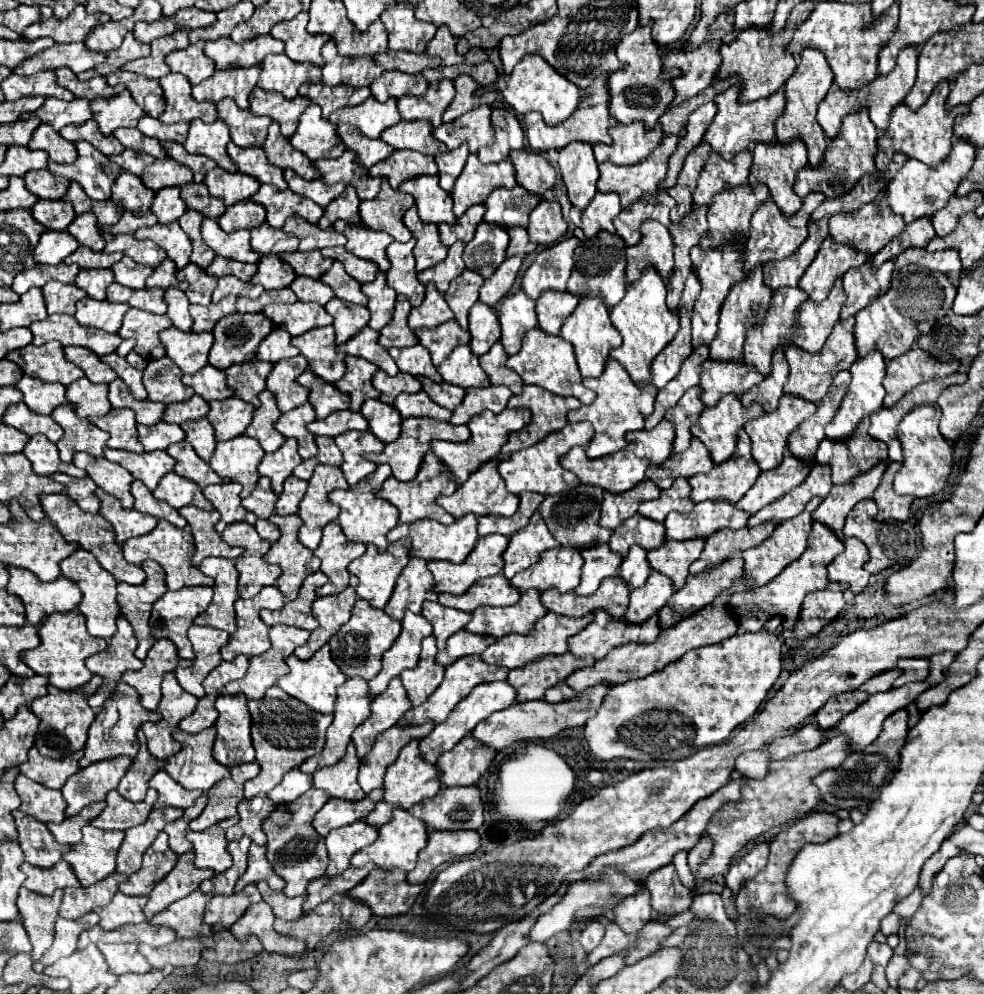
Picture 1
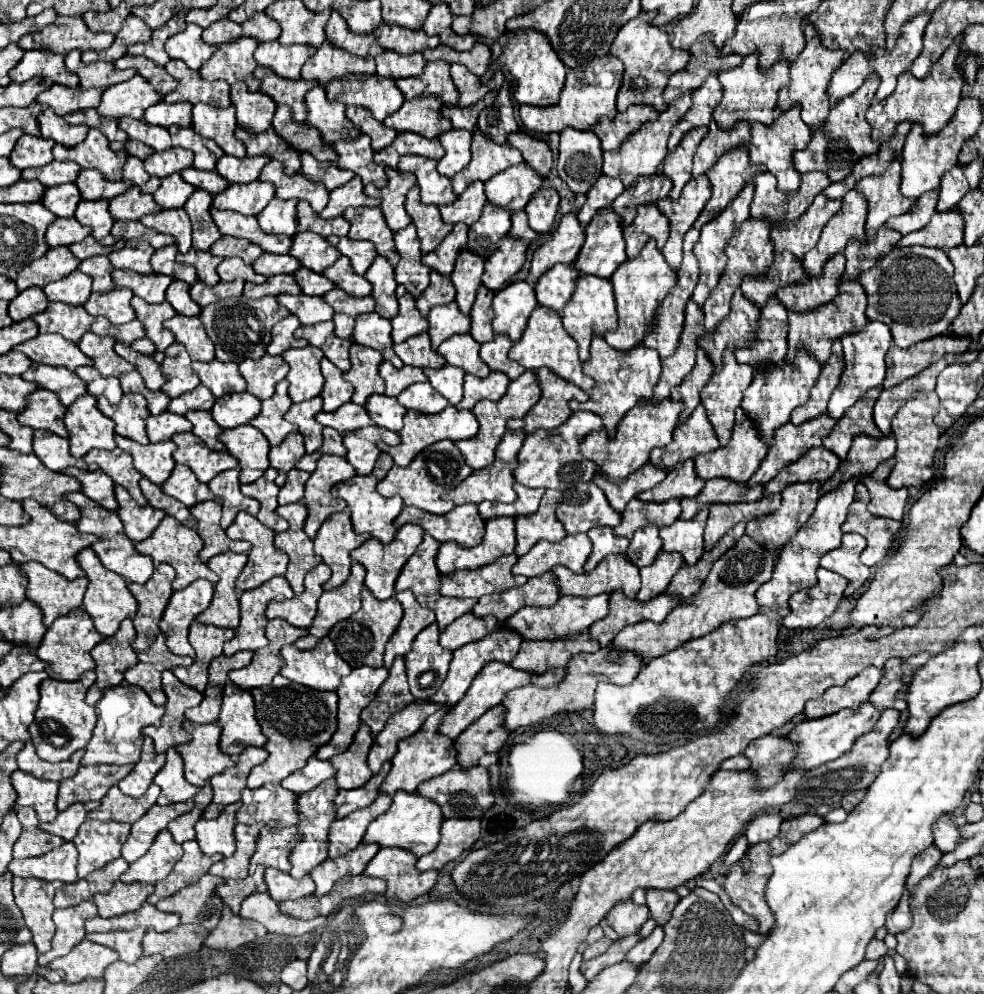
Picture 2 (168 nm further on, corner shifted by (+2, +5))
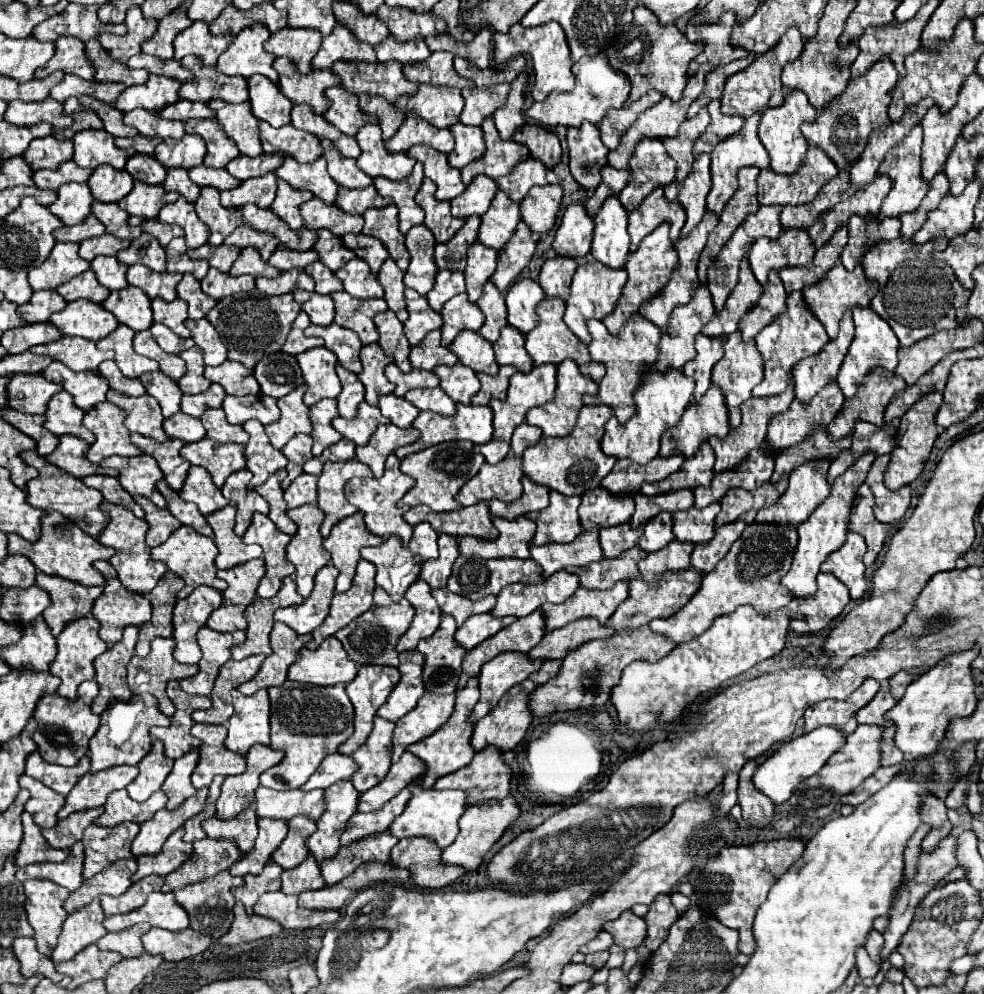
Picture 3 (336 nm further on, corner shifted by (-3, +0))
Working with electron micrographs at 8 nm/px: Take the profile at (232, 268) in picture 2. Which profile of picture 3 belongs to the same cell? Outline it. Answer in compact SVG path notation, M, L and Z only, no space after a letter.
M247 247L247 249L241 249L241 255L237 257L237 261L233 263L229 275L233 277L239 277L239 275L253 275L253 277L267 277L267 279L275 279L277 275L281 275L279 269L271 267L269 263L261 261L261 255Z

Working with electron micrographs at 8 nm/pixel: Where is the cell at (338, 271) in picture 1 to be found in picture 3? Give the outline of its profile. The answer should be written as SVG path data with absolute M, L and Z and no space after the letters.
M351 259L345 267L335 271L335 275L343 281L345 291L357 299L383 297L383 289L377 283L377 277L369 271L369 265L363 259Z

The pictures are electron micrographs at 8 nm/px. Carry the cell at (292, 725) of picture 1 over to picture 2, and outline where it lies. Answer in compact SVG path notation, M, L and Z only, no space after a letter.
M276 676L268 686L252 690L256 702L256 718L264 730L268 742L268 760L254 766L248 776L248 788L260 788L268 782L282 782L292 772L306 766L308 758L326 744L336 732L336 712L338 712L338 694L334 690L312 690L304 684L290 682L284 676Z

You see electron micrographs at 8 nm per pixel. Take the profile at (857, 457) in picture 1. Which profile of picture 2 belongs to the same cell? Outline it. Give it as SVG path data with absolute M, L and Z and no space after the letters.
M882 388L868 390L866 394L870 394L870 396L860 398L860 402L856 402L844 414L844 418L838 420L832 434L828 434L828 438L824 438L824 448L834 452L836 456L844 458L848 454L852 438L856 434L868 434L868 436L874 436L874 438L882 436L878 426L874 424L874 418L872 418L872 408L874 408L874 402L878 400L880 392L882 392Z

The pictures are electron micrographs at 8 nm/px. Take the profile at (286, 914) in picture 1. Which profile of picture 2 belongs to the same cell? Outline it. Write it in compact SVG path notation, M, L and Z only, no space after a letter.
M274 868L266 870L266 884L268 884L268 892L272 894L272 898L276 898L276 902L310 896L314 894L314 888L316 888L310 876L296 880L290 874L274 870Z

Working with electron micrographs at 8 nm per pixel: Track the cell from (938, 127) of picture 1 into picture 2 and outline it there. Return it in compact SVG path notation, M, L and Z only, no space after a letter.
M954 42L942 54L942 58L934 62L930 74L924 80L914 78L910 72L904 72L898 76L896 90L884 102L870 106L866 112L866 120L872 126L872 138L874 140L886 142L902 120L920 122L928 134L942 130L948 124L948 120L952 118L952 112L956 110L956 106L962 98L962 88L964 88L964 76L958 72L958 62L962 62L960 50L962 50L960 42Z

